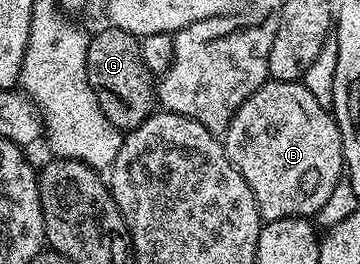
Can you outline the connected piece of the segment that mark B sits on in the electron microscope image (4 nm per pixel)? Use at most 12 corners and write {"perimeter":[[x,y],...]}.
{"perimeter":[[267,81],[226,127],[266,223],[317,216],[340,129],[305,82]]}

